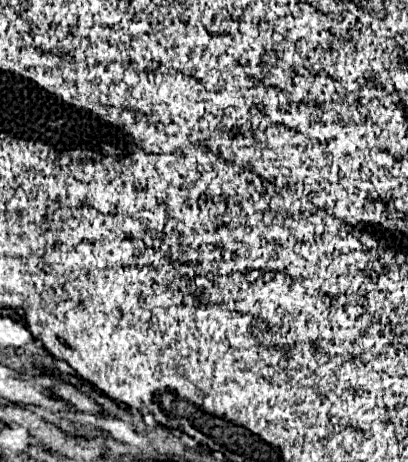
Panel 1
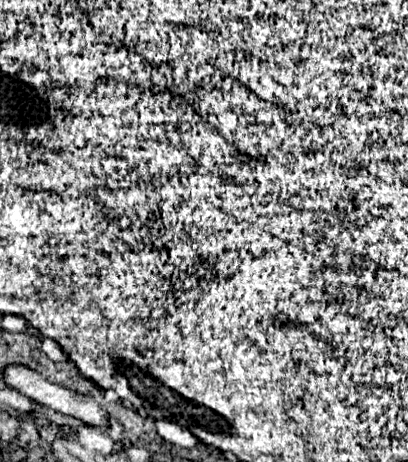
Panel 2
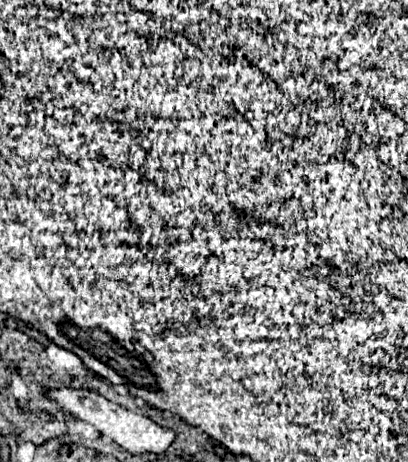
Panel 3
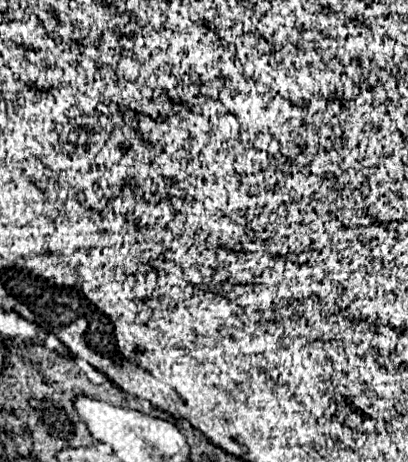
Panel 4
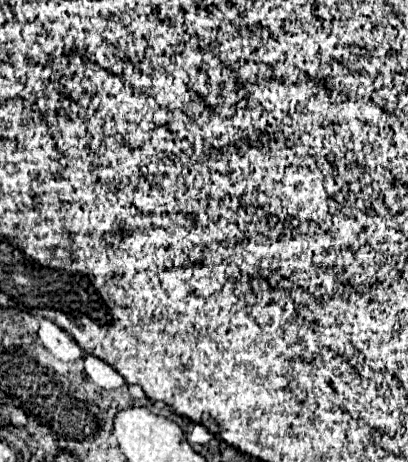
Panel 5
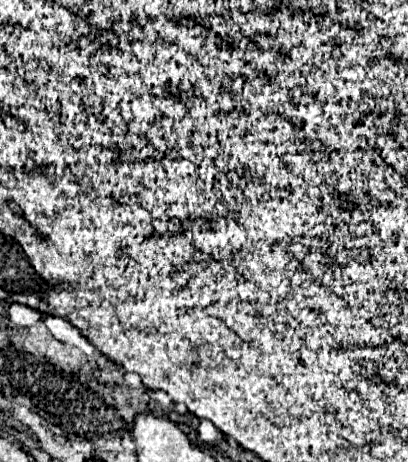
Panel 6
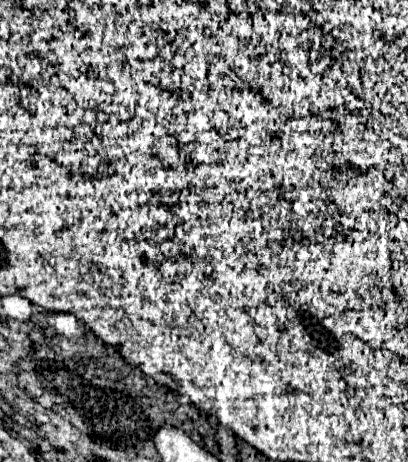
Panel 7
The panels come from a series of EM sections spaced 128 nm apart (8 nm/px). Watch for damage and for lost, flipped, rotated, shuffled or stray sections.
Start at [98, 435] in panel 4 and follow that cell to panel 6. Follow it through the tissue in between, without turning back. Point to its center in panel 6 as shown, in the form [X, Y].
[165, 454]

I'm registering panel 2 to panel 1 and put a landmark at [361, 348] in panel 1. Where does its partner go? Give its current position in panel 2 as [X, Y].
[366, 349]

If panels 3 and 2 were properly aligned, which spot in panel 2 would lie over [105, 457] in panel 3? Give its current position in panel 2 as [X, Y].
[98, 459]

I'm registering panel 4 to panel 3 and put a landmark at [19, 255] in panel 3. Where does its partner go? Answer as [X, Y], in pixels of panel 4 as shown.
[23, 258]

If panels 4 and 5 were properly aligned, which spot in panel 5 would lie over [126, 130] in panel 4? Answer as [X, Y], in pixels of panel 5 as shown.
[124, 129]

